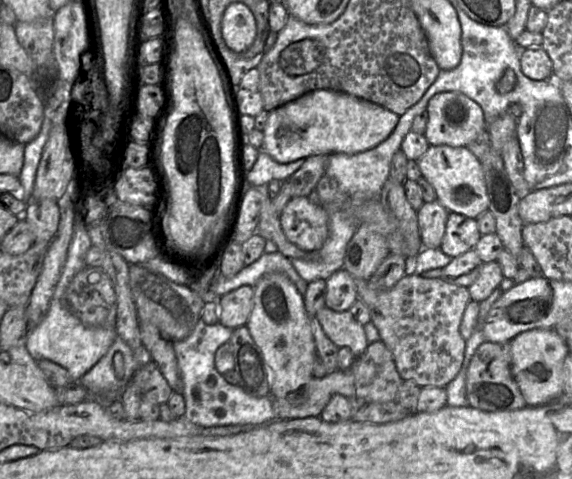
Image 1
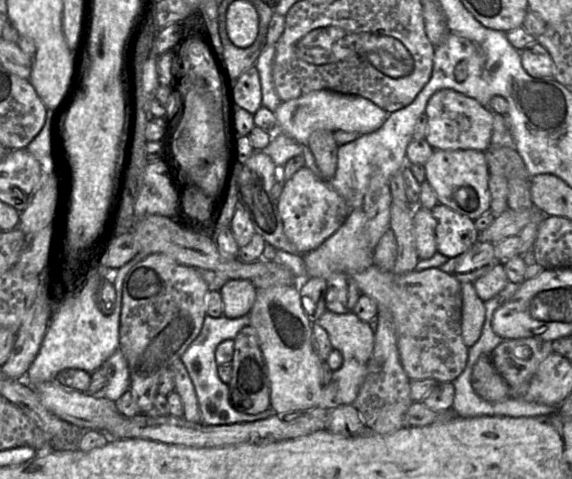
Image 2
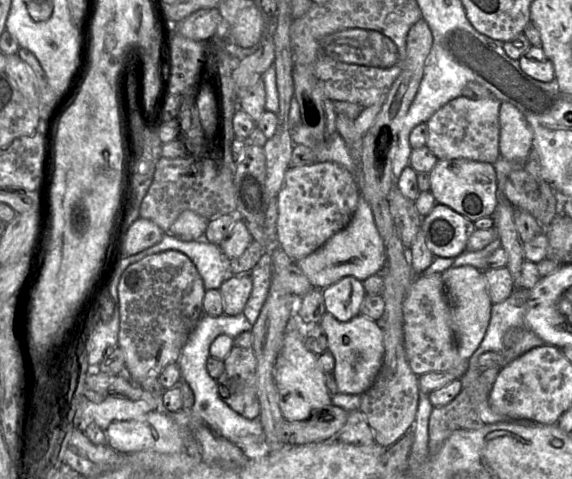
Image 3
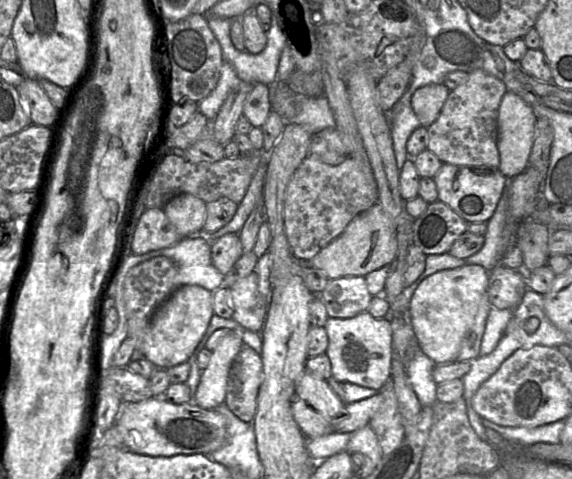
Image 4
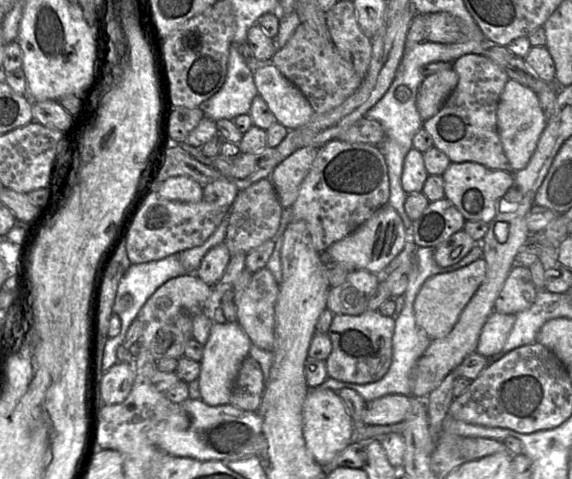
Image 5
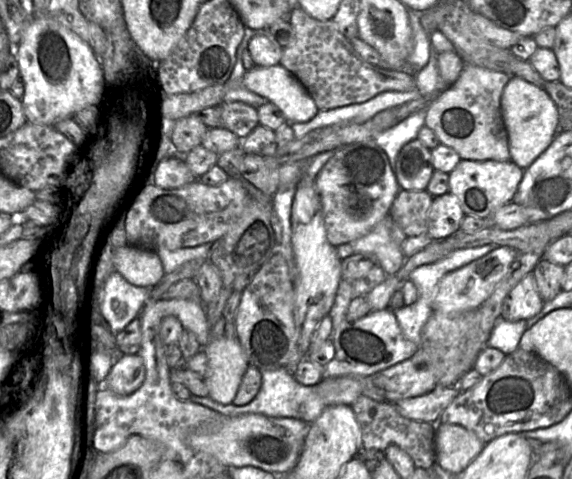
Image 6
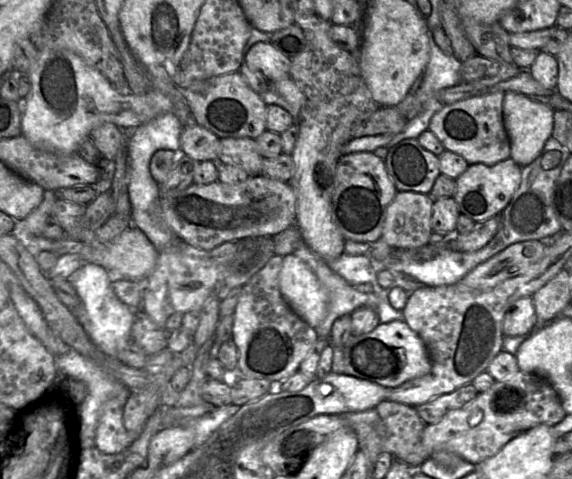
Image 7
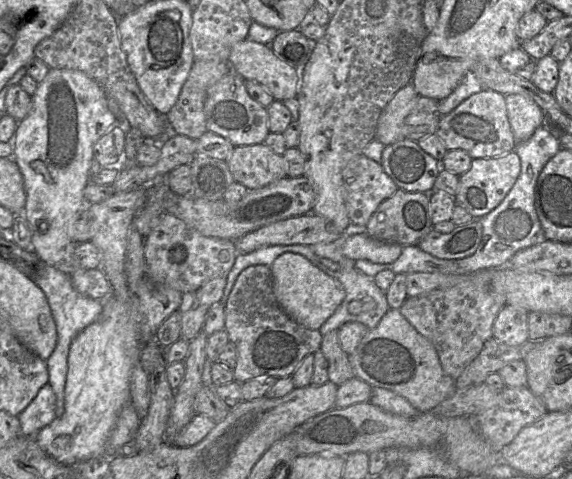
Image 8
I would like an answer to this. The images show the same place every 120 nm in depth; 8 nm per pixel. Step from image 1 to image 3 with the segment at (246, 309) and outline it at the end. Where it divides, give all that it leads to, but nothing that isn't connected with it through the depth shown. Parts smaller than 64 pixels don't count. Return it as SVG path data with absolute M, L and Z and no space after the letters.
M251 274L230 276L219 288L223 303L224 314L236 316L244 312L245 306L253 289Z

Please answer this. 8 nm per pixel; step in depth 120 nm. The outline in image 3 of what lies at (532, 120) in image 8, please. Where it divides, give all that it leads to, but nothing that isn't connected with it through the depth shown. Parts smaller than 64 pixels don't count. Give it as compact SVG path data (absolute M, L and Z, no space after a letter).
M502 102L499 111L500 156L509 162L525 163L533 149L533 132L525 116L511 103Z

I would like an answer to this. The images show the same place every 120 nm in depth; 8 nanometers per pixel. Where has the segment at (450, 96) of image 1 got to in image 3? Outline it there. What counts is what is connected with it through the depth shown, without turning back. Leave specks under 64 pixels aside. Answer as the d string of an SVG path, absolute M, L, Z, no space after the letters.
M461 95L448 101L426 122L428 127L426 147L438 159L466 158L495 163L500 158L500 106L501 101L493 95L480 100Z

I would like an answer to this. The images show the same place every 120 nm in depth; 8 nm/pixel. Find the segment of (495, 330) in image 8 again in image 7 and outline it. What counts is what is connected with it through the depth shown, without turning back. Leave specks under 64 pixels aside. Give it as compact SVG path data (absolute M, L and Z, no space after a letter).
M532 296L521 297L507 309L503 323L503 336L529 335L536 327L537 317Z

